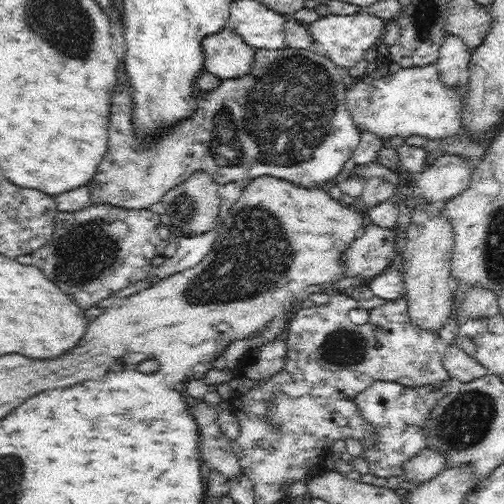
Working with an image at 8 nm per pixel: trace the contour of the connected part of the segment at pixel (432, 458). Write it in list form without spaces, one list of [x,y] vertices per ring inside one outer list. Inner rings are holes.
[[[426,447],[404,463],[400,478],[413,483],[426,482],[438,476],[447,466],[446,455]]]

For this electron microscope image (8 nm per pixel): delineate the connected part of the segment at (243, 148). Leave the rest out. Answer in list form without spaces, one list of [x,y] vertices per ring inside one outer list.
[[[254,48],[250,72],[238,78],[221,79],[220,86],[214,90],[199,90],[196,93],[196,110],[190,118],[176,122],[158,136],[138,136],[132,124],[130,81],[124,61],[120,60],[116,68],[118,86],[110,110],[108,152],[88,185],[92,191],[92,203],[124,209],[150,209],[153,204],[161,202],[166,193],[199,171],[208,173],[220,185],[273,176],[304,188],[319,188],[341,173],[360,142],[360,131],[345,101],[346,87],[341,74],[342,70],[327,55],[314,56],[314,52],[304,48]]]

